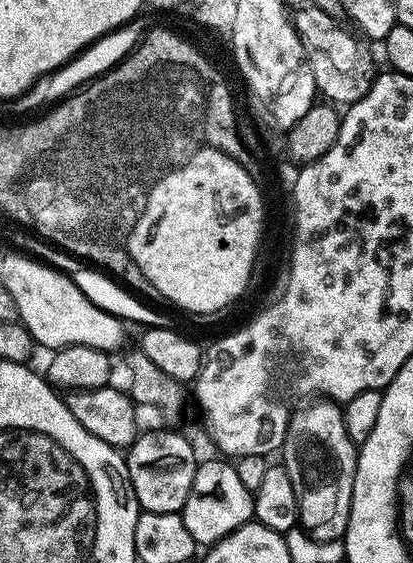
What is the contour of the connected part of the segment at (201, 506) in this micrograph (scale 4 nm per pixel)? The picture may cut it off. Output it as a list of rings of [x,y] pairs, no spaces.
[[[219,459],[223,461],[203,461],[200,460],[195,467],[195,474],[193,475],[193,487],[189,487],[189,499],[185,499],[185,507],[182,511],[183,522],[185,523],[185,527],[189,527],[189,535],[193,535],[193,539],[195,540],[196,546],[199,547],[210,547],[215,544],[215,542],[220,541],[222,537],[225,535],[229,535],[233,531],[237,531],[237,527],[241,527],[242,525],[246,525],[248,521],[252,520],[255,515],[255,499],[252,493],[252,490],[247,489],[245,487],[245,483],[241,483],[241,478],[237,475],[237,471],[235,470],[234,464],[230,460],[227,459]]]

